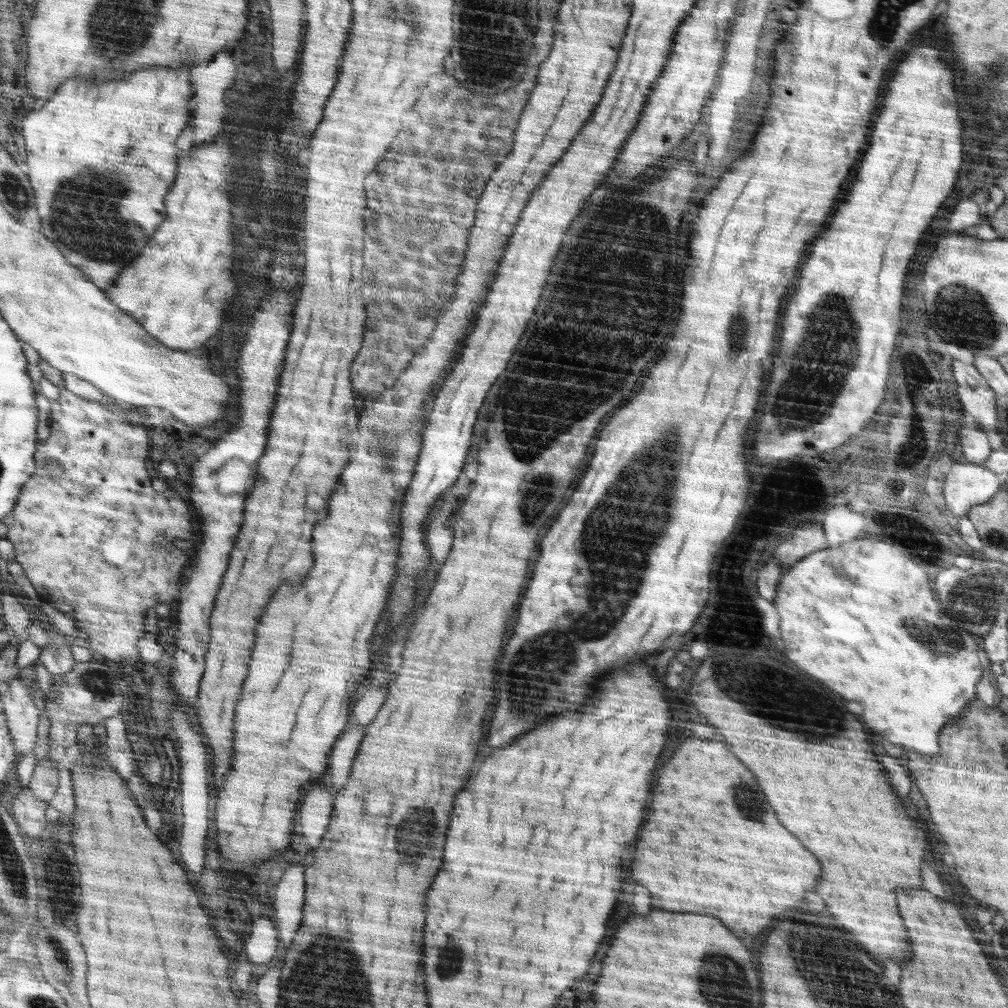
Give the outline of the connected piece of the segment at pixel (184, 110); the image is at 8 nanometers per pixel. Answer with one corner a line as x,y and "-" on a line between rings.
150,68
138,72
138,76
130,76
130,80
102,86
70,80
58,88
58,94
44,110
32,112
24,122
29,150
28,173
38,194
37,207
44,220
42,232
62,248
63,254
66,252
64,257
70,264
82,268
82,272
86,272
84,276
92,276
90,280
94,280
98,288
108,288
108,282
140,254
166,218
164,194
176,176
176,140
190,120
188,102
192,90
188,74
190,68

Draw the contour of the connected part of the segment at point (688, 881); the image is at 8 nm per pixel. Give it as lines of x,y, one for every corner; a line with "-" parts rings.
688,738
686,742
682,742
676,748
672,758
660,768
660,772
656,776
656,782
654,782
652,804
650,804
650,810
646,812
646,824
642,824
642,832
640,832
636,852
634,852
634,862
632,862
632,876
634,876
636,882
640,882
642,886
646,886
650,890
652,906
662,908
662,910
670,910
670,912
706,912
706,914
718,916
718,920
722,920
732,932
738,932
738,936
746,936
748,940
752,940
754,936
764,932
760,926
774,924
774,920
780,914
784,914
786,910
794,912
794,908
802,906
804,892
812,890
816,886
816,882
820,880
820,874
822,874
822,868
820,868
820,862
816,860
816,856
812,852
804,850
800,840
794,834
790,834
776,820
776,814
768,806
768,802
764,800
764,792
760,790
752,772
746,766
742,766
740,760
734,754
730,754
730,750
726,748
724,742

